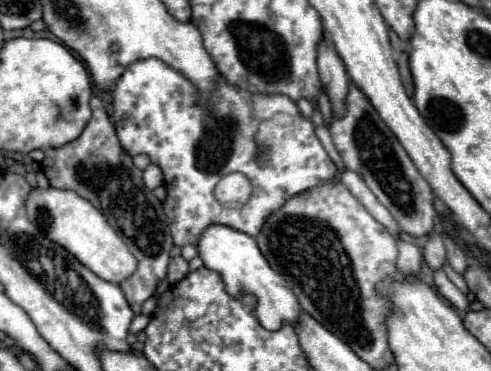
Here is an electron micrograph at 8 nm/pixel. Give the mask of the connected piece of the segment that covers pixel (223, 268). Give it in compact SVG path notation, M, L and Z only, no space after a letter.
M211 225L199 239L199 257L203 259L205 267L211 271L217 271L225 283L225 289L235 299L243 299L247 293L257 299L257 305L253 309L253 315L259 319L259 323L269 329L277 331L283 323L297 325L301 317L301 305L297 303L297 297L293 295L293 289L265 263L265 257L261 255L261 249L257 247L257 241L241 231L235 231L225 225Z

